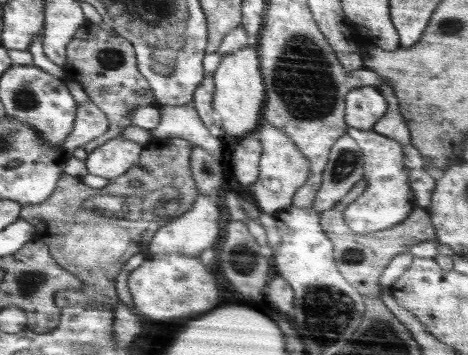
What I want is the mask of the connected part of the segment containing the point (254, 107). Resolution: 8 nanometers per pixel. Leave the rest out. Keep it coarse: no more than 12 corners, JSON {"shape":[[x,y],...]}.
{"shape":[[258,48],[220,59],[212,106],[226,135],[262,124]]}

